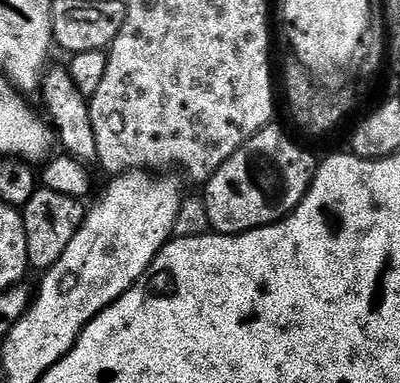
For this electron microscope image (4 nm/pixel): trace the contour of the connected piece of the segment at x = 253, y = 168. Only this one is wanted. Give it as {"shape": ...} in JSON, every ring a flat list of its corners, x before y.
{"shape":[[277,124,263,127,204,183,205,214,213,225,210,227,219,234,245,234,281,221,305,198,318,165,312,152,292,142]]}

